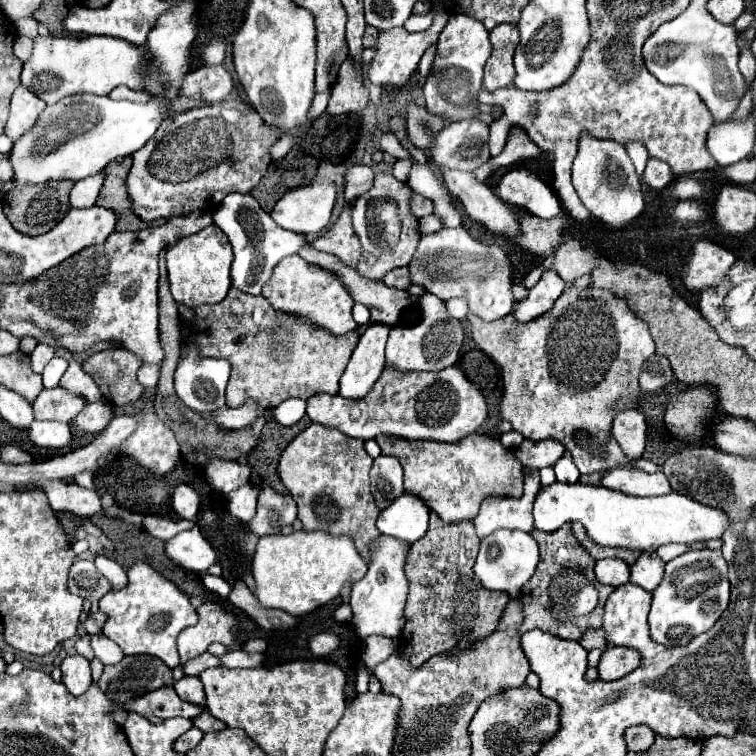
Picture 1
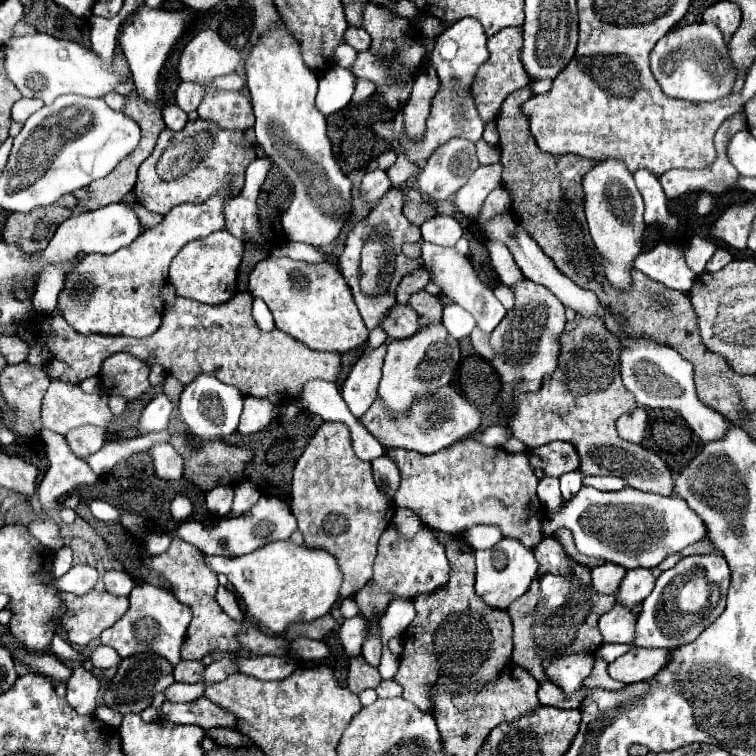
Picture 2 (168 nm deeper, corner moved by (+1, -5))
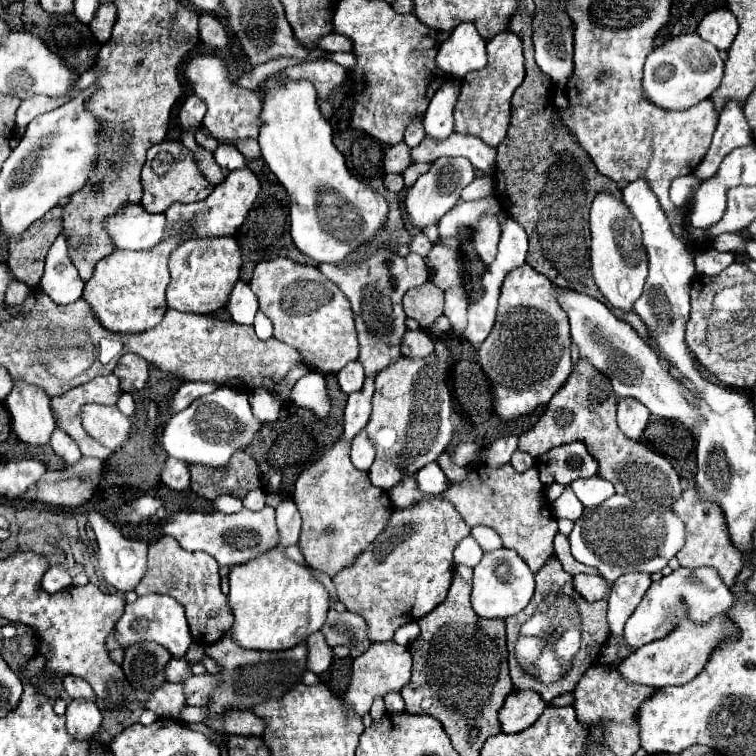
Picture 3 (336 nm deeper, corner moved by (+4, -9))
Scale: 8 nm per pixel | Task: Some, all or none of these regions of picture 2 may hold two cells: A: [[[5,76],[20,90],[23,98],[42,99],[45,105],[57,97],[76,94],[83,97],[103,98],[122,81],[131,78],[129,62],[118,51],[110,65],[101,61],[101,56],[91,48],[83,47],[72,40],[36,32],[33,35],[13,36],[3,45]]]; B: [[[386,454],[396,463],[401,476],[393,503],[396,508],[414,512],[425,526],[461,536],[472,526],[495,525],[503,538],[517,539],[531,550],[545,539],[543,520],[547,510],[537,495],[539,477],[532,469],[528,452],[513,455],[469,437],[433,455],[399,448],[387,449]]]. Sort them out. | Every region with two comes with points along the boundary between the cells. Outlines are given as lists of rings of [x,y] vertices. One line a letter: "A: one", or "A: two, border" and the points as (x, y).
A: one
B: one

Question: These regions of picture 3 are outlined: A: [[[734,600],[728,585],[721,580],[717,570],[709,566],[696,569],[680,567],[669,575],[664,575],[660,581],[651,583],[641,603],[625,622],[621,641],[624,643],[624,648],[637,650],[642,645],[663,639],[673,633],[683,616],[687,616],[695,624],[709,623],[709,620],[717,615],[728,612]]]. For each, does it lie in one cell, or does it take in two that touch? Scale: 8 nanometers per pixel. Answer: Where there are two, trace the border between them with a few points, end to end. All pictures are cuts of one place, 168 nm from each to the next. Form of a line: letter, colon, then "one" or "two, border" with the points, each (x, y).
A: one

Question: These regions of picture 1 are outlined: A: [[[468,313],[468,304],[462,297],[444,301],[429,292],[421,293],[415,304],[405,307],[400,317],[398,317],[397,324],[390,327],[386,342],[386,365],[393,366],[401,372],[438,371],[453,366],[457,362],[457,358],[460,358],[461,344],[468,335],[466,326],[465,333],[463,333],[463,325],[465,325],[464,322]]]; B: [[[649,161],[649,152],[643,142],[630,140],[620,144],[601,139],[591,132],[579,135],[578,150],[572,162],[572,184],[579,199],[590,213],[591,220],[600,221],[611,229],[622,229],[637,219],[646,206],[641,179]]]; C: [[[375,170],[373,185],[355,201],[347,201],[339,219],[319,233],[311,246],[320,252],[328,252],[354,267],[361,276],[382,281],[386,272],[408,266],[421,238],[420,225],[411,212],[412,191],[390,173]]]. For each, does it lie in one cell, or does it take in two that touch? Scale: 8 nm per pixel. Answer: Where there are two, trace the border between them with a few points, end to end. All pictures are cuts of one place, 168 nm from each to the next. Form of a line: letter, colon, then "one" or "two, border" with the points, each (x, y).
A: two, border (446, 301), (445, 305), (448, 313), (463, 322)
B: two, border (624, 144), (626, 154), (640, 179)
C: two, border (354, 201), (351, 208), (351, 223), (362, 249), (360, 260), (355, 268)

